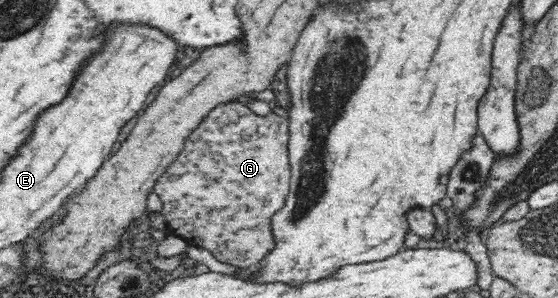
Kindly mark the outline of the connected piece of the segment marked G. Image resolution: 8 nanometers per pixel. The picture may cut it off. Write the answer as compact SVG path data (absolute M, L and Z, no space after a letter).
M227 102L210 109L198 127L190 131L182 151L158 177L153 188L163 204L161 213L171 234L184 238L189 246L208 250L220 263L234 267L247 268L265 259L275 243L270 231L270 219L278 209L285 207L288 198L291 180L289 133L286 118L274 113L258 115L244 103Z

